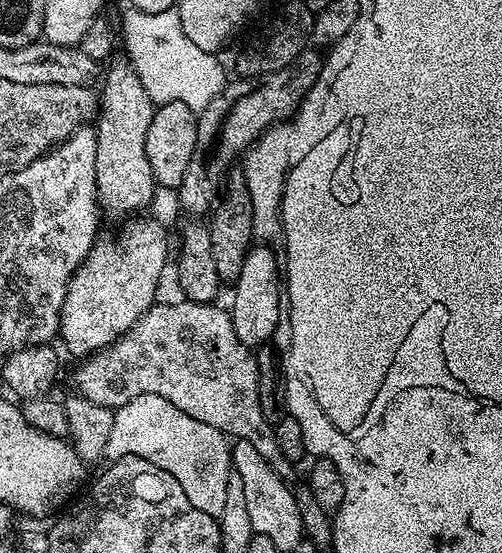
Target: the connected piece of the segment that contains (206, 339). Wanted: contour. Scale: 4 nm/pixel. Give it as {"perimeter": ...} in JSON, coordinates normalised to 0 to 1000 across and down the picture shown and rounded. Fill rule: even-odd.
{"perimeter":[[[355,541],[343,552],[311,548],[249,606],[241,606],[223,624],[183,638],[163,655],[165,660],[149,675],[149,696],[155,716],[185,722],[185,729],[201,729],[217,743],[237,740],[249,729],[273,722],[273,714],[321,714],[337,729],[345,729],[369,750],[406,761],[416,772],[434,776],[438,783],[460,794],[488,801],[504,801],[520,823],[552,852],[560,864],[578,864],[584,835],[568,830],[560,808],[552,808],[552,794],[542,763],[528,758],[520,722],[516,720],[516,665],[508,655],[508,638],[472,613],[472,599],[464,591],[464,577],[450,557],[434,559],[434,550],[392,548],[371,541]]]}

